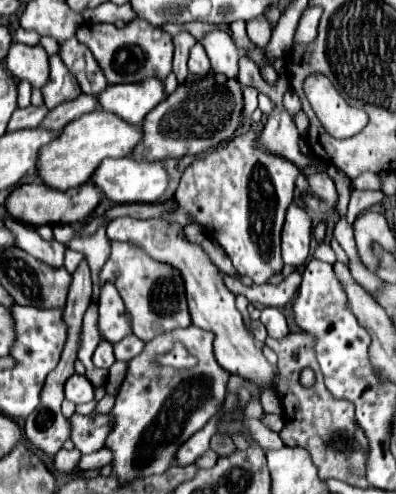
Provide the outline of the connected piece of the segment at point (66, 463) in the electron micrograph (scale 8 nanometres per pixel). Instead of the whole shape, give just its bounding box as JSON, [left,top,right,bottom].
[54,448,82,472]

